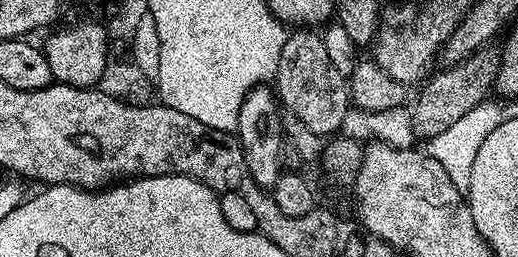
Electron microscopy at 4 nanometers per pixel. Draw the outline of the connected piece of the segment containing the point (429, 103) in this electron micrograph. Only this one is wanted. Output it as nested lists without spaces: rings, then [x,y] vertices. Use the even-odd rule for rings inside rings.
[[[479,48],[473,54],[469,54],[463,62],[447,65],[445,67],[447,70],[440,71],[434,79],[431,77],[421,87],[423,90],[419,92],[414,106],[412,105],[410,115],[415,139],[429,140],[439,136],[440,132],[451,128],[452,124],[456,123],[460,116],[491,97],[490,89],[492,91],[495,89],[498,80],[500,54],[497,49],[490,49]]]

